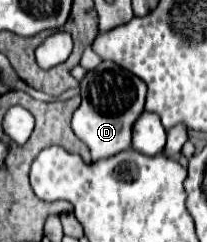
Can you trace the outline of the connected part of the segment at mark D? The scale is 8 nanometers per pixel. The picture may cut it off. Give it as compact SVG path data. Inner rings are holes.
M101 62L95 70L85 74L81 80L81 104L73 114L71 126L73 132L89 146L93 160L131 148L131 126L143 112L145 94L145 82L115 62Z

